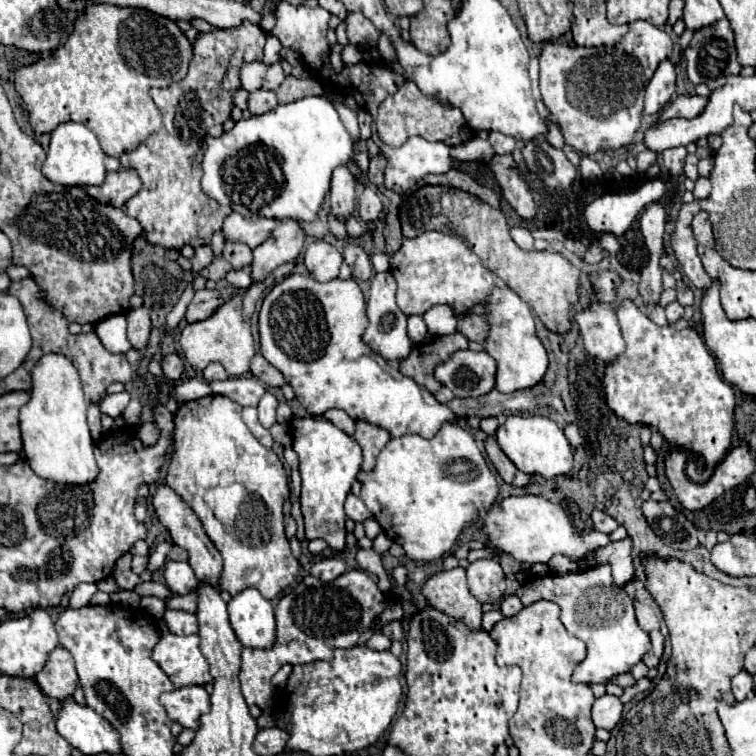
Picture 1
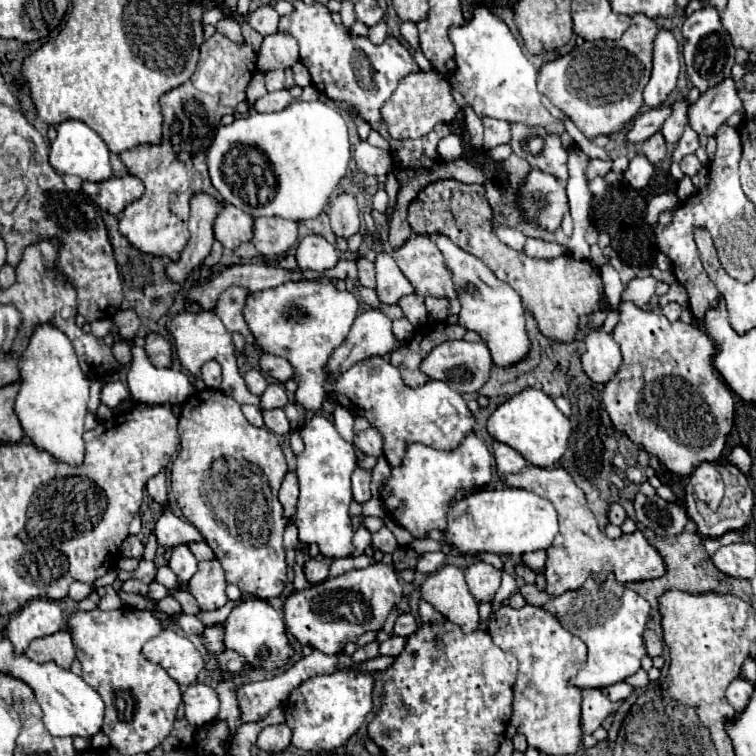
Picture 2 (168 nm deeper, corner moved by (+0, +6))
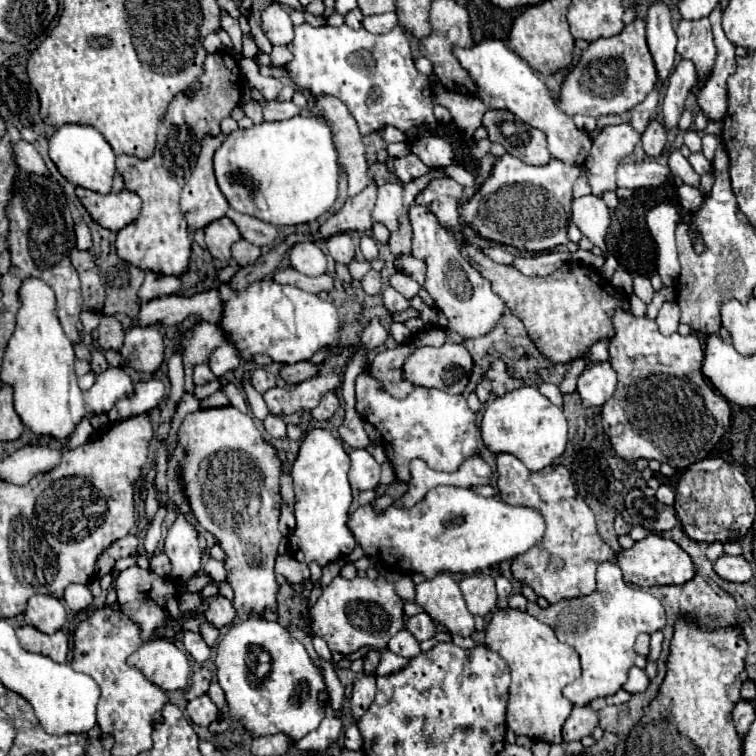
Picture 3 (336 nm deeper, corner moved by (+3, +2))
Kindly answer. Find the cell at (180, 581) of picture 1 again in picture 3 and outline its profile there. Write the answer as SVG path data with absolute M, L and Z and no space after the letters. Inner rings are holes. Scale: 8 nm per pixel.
M175 508L175 522L169 528L165 538L165 554L173 564L171 578L175 582L185 582L193 578L201 568L201 550L199 550L199 532L185 516Z

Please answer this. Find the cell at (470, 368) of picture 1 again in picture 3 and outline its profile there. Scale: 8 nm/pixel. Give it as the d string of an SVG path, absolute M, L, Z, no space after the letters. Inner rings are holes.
M445 342L443 346L421 346L411 356L407 356L403 364L403 380L411 382L413 386L423 386L423 388L439 388L449 394L461 394L463 388L469 382L473 370L473 358L461 344Z

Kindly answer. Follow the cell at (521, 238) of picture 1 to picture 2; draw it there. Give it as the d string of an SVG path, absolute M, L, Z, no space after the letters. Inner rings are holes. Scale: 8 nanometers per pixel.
M498 226L498 228L496 228L496 236L498 236L504 244L508 244L510 248L516 248L516 250L522 250L524 244L526 244L526 236L524 236L520 230L510 228L510 226Z

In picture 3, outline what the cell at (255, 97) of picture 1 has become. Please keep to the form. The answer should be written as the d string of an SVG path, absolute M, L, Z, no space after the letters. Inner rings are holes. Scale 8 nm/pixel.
M263 102L263 118L267 122L279 122L279 120L289 120L293 116L299 114L299 106L295 106L293 102Z

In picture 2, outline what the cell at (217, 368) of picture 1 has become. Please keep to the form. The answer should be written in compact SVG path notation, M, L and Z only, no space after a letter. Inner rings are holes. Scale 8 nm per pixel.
M210 360L210 362L206 362L206 364L202 366L200 376L202 376L202 380L204 380L204 384L206 384L208 388L216 388L216 390L218 390L218 388L220 388L220 382L222 382L222 368L220 368L218 362Z

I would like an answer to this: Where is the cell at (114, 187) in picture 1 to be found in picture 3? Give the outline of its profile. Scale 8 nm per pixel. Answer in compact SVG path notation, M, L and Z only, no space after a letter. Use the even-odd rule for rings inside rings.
M77 188L75 190L77 198L81 200L81 204L87 208L87 212L91 214L91 218L111 230L111 232L119 232L121 228L125 228L127 224L131 224L139 212L141 212L141 198L133 192L119 192L119 194L97 194L91 192L87 188Z

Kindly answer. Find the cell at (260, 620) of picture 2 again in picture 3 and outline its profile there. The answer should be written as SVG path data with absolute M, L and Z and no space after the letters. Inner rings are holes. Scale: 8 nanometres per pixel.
M249 616L243 622L231 624L219 638L215 666L217 666L217 682L225 692L229 716L235 722L239 722L251 738L281 732L291 742L297 742L305 734L313 732L325 716L327 704L319 702L319 694L329 692L323 674L309 658L305 646L299 640L295 640L279 622L269 622L263 620L261 616Z

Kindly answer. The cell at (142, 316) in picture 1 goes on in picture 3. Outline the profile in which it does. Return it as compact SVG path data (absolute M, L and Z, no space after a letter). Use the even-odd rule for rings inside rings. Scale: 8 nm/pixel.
M103 316L97 330L99 330L97 344L99 344L99 348L103 352L105 350L121 350L121 344L123 344L123 338L125 338L125 330L121 328L121 324L113 316Z

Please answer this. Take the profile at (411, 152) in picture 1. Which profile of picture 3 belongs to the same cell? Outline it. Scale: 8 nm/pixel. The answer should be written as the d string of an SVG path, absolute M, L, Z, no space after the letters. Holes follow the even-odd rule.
M305 22L295 26L295 38L289 50L293 60L285 66L287 78L311 96L331 94L343 100L349 112L353 112L363 136L387 124L399 130L409 130L419 124L437 126L429 78L417 70L401 26L395 26L387 34L371 34L365 28L353 30L347 24L339 28L329 24L313 28Z

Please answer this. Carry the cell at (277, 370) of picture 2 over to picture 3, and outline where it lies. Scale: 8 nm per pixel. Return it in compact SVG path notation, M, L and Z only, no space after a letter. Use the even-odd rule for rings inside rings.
M295 362L295 364L287 364L281 368L281 378L287 382L287 384L299 384L299 382L305 382L313 376L319 374L323 364L311 364L311 362Z

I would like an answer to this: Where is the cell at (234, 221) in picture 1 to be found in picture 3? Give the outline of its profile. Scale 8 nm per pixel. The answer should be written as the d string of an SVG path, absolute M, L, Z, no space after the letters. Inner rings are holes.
M225 216L205 226L205 244L213 258L221 262L231 260L231 244L241 240L241 234L237 232L237 226Z

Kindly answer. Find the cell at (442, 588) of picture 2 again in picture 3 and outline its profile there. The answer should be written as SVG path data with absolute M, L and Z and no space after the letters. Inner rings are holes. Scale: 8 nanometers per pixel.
M441 572L433 580L417 584L415 602L451 634L471 636L475 632L473 614L467 610L459 584L449 574Z

